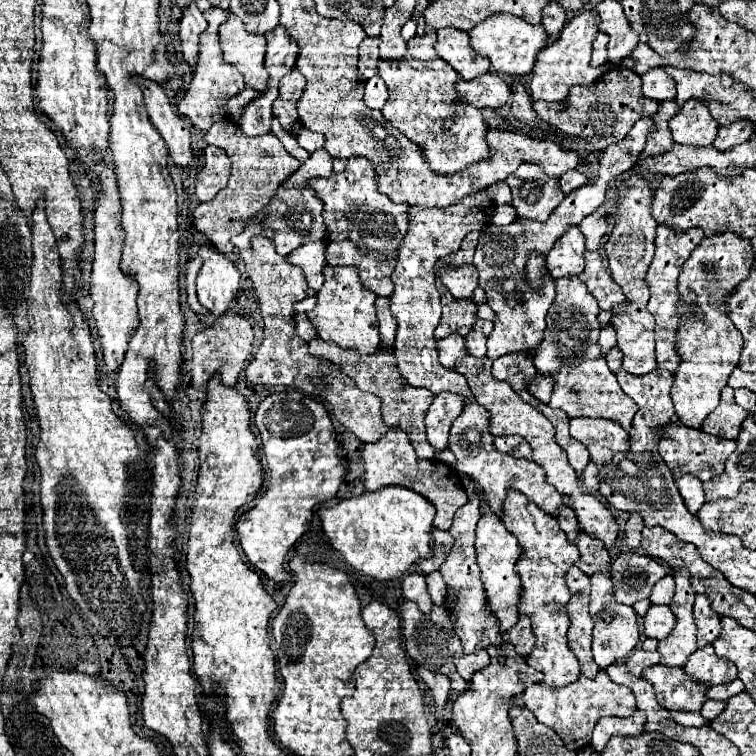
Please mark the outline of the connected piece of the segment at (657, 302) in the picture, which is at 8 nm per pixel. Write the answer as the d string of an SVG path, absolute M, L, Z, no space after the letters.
M665 223L657 225L657 239L655 239L655 257L653 263L649 265L647 271L647 283L651 289L651 299L649 299L649 311L655 317L655 353L657 353L657 363L661 369L667 371L677 371L681 359L677 353L677 345L675 345L675 337L681 325L681 303L679 303L679 291L677 291L677 275L681 271L681 265L687 261L687 257L691 255L691 251L699 245L699 241L703 239L703 229L699 227L691 227L683 233L673 231L671 227L667 227Z

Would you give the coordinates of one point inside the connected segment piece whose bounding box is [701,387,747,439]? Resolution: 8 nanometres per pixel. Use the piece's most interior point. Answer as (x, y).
(725, 421)

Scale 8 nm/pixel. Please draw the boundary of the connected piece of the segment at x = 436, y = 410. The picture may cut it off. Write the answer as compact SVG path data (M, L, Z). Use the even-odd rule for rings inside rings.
M455 393L435 395L425 415L425 427L427 427L427 439L437 451L449 445L447 439L449 439L451 421L461 415L463 407L465 407L465 399L461 395L455 395Z

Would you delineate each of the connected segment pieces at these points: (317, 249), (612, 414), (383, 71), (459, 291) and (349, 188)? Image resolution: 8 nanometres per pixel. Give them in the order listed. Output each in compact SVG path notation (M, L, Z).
M309 243L299 249L295 249L287 259L295 265L299 265L305 271L307 283L313 291L319 291L323 287L323 265L325 265L325 243Z
M579 277L557 279L557 297L547 311L545 339L533 355L533 363L541 375L555 381L549 407L563 409L569 417L603 417L617 421L625 431L631 429L633 415L637 411L635 401L623 393L615 373L607 367L605 355L599 347L599 307L587 293L587 287L579 283Z
M433 31L421 37L413 37L407 41L407 53L413 53L411 57L393 63L379 63L379 77L387 83L389 89L389 99L381 113L385 121L389 121L395 129L419 145L431 171L439 175L451 175L487 159L491 149L487 147L485 139L485 121L475 107L463 101L461 111L449 109L451 103L461 103L455 91L459 73L437 55L435 39L437 35Z
M465 263L459 267L441 269L441 283L449 289L449 293L457 299L469 299L473 289L477 287L477 271L475 265Z
M349 159L345 171L333 171L329 177L315 177L307 181L305 187L315 189L323 201L323 221L327 227L325 241L347 239L353 241L359 251L377 251L381 255L399 249L399 243L409 229L409 205L397 205L377 191L375 171L369 159Z

